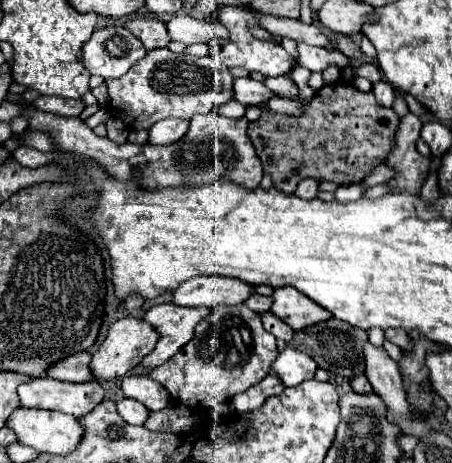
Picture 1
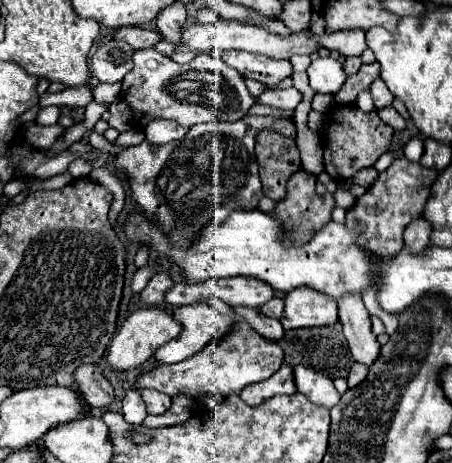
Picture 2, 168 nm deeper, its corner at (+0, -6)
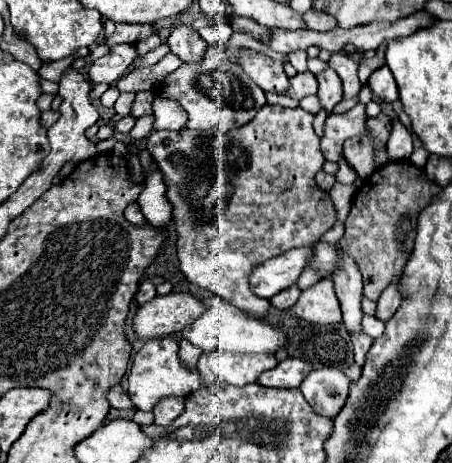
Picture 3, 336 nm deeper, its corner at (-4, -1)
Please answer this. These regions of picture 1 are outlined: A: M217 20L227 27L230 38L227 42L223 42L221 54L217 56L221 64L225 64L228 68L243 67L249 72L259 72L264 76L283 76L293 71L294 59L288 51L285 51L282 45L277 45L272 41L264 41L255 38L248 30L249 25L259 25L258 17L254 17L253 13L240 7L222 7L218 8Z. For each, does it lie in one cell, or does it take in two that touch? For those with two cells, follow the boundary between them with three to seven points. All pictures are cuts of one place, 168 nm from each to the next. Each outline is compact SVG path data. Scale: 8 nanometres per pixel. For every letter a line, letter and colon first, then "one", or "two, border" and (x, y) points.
A: one

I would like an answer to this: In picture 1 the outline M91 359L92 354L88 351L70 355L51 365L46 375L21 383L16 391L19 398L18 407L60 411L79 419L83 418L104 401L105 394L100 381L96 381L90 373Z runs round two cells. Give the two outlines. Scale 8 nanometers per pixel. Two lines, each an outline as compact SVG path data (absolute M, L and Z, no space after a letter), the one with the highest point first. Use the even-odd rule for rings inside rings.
M88 351L73 354L51 365L46 375L54 380L85 383L96 381L90 373L92 354Z
M43 375L21 383L16 394L20 408L60 411L81 419L104 401L105 390L100 381L73 383Z

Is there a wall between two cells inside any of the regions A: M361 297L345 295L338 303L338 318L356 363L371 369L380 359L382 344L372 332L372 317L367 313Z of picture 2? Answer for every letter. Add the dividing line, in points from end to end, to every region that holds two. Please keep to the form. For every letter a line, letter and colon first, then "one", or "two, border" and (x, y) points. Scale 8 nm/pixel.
A: one

